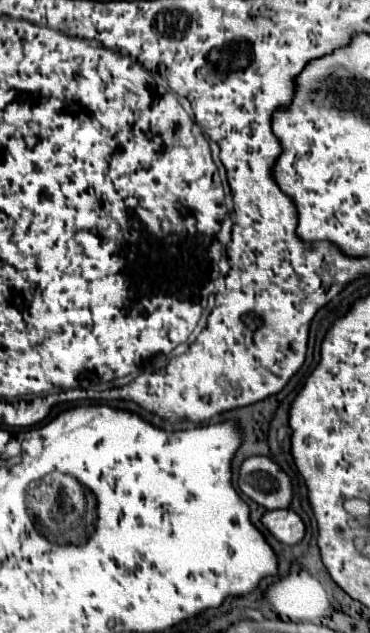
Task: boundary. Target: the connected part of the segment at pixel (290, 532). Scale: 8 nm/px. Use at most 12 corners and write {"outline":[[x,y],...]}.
{"outline":[[294,509],[266,511],[262,523],[282,543],[296,545],[306,527]]}

